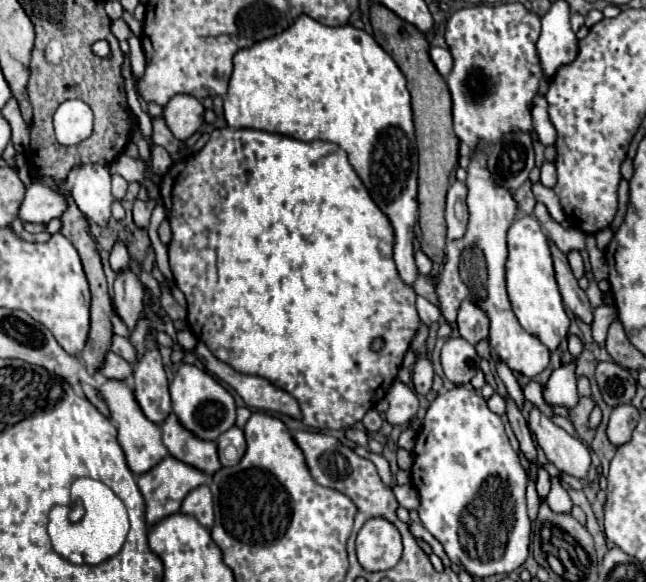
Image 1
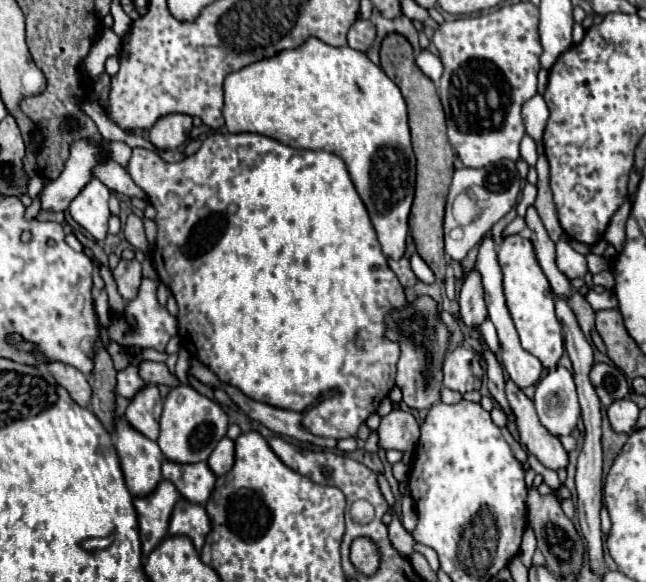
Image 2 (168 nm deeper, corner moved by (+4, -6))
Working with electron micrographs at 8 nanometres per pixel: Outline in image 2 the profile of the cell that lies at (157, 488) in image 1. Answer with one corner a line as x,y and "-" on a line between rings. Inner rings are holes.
162,480
152,494
134,498
144,556
148,556
168,536
168,520
178,498
180,494
168,480

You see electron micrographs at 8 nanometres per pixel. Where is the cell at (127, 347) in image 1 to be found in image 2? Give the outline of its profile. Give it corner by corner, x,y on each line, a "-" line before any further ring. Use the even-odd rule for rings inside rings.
142,362
140,364
140,376
144,378
144,382
150,384
164,384
164,386
180,386
180,380
168,370
168,366
164,362

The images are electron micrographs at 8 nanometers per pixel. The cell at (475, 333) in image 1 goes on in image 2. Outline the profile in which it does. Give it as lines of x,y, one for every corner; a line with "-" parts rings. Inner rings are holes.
470,270
470,274
466,276
460,296
460,314
466,326
480,326
484,322
484,318
488,316
486,312
486,302
484,302
484,288
480,284
480,272

